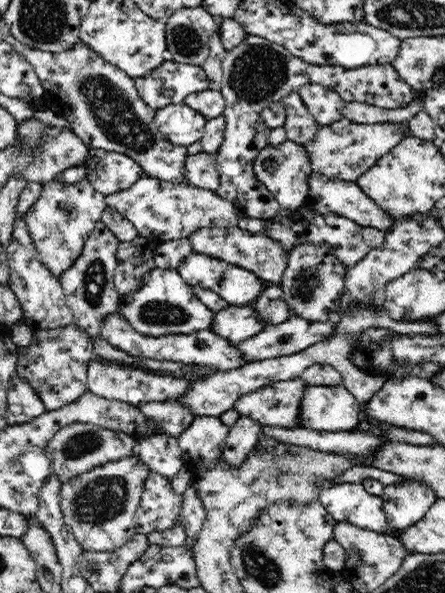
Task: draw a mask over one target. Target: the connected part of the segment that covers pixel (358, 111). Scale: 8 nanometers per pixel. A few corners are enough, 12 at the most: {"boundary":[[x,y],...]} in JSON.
{"boundary":[[352,101],[343,116],[362,124],[404,123],[423,101],[381,109]]}

